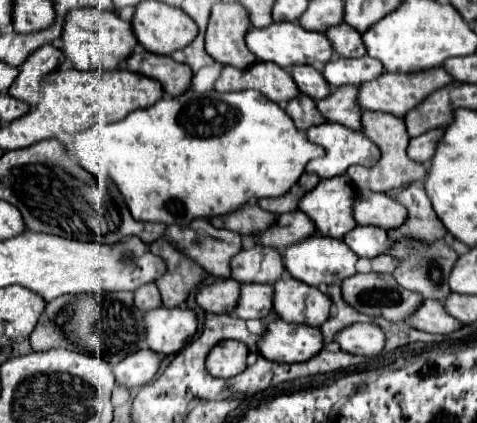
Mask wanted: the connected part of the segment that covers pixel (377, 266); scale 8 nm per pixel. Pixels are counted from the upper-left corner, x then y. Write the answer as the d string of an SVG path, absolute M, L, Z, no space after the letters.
M382 254L372 260L374 272L394 272L396 266L398 266L398 260L394 260L394 256L390 256L390 254Z

